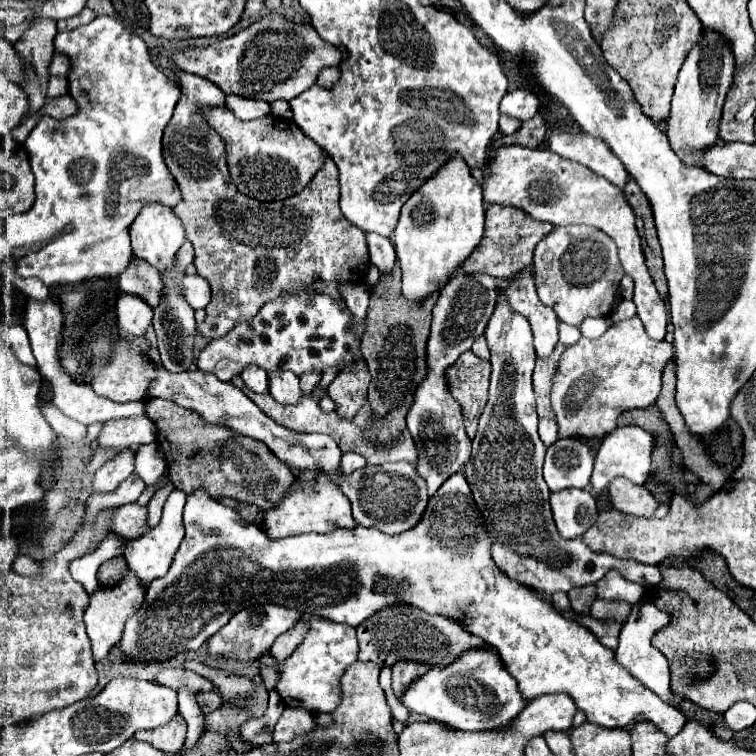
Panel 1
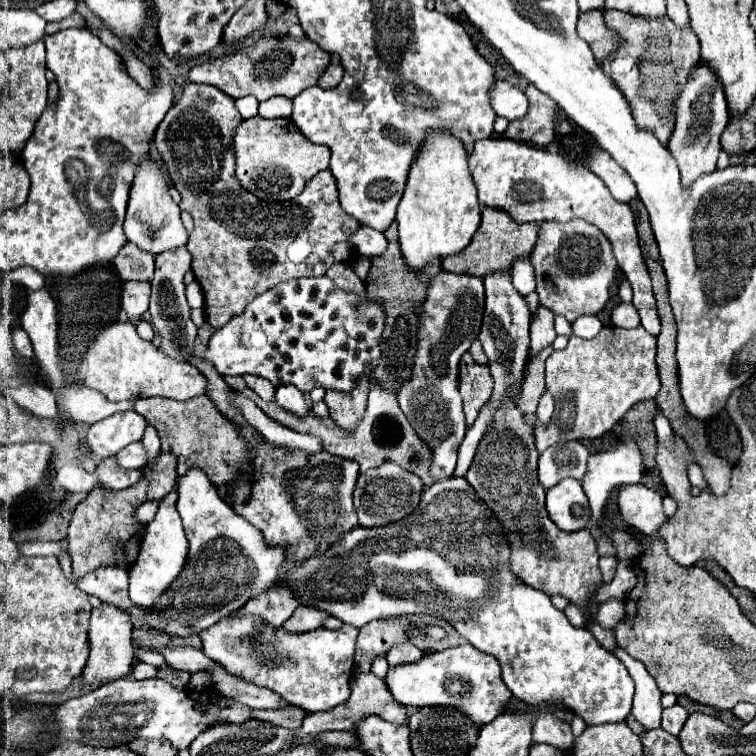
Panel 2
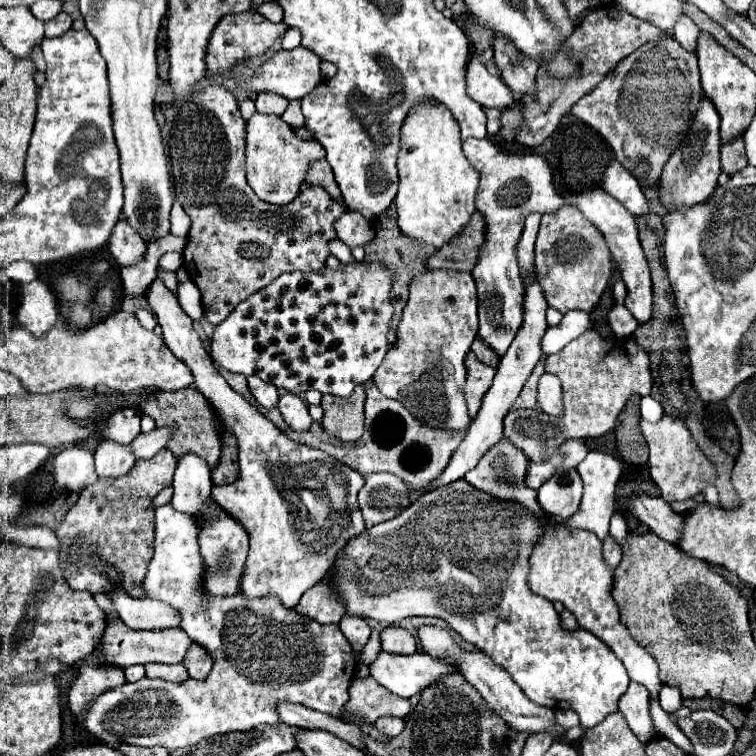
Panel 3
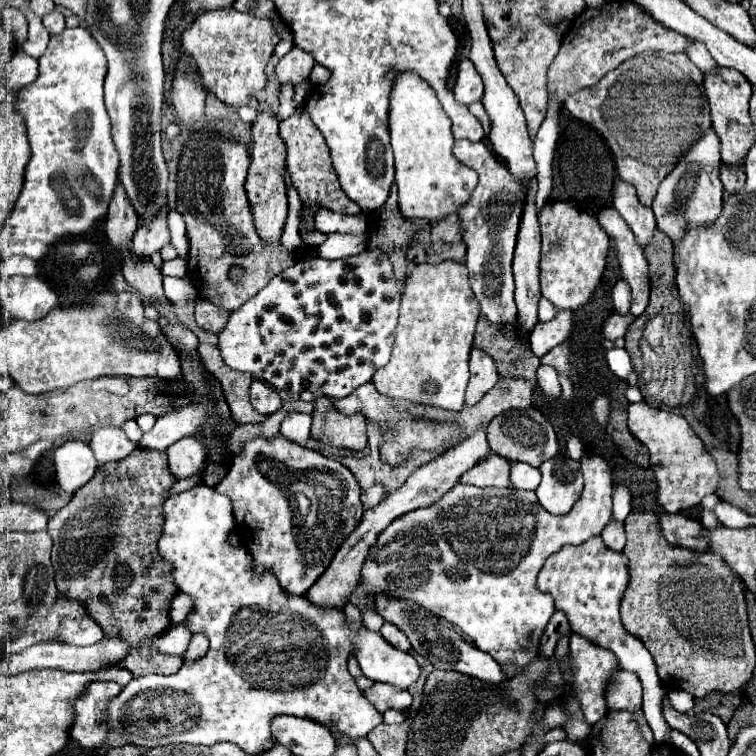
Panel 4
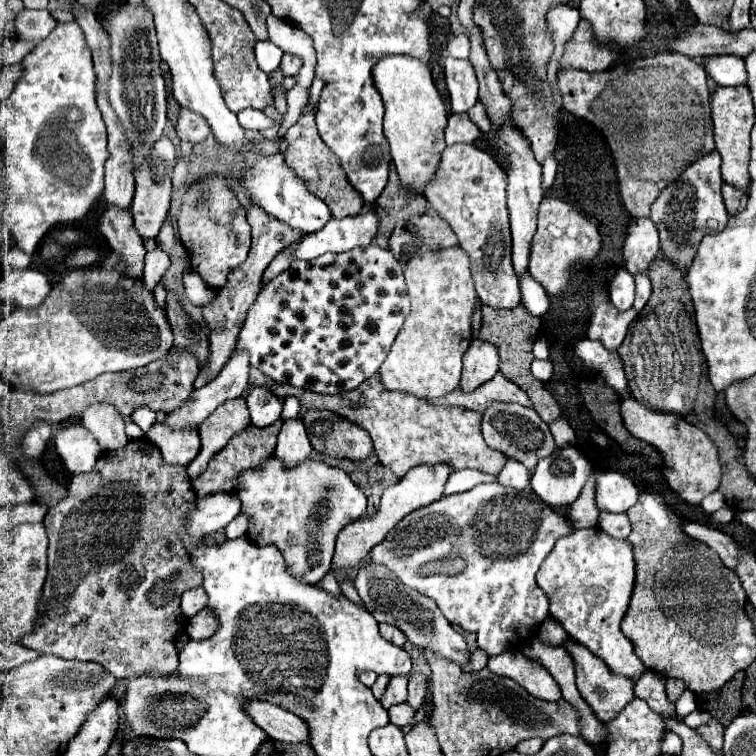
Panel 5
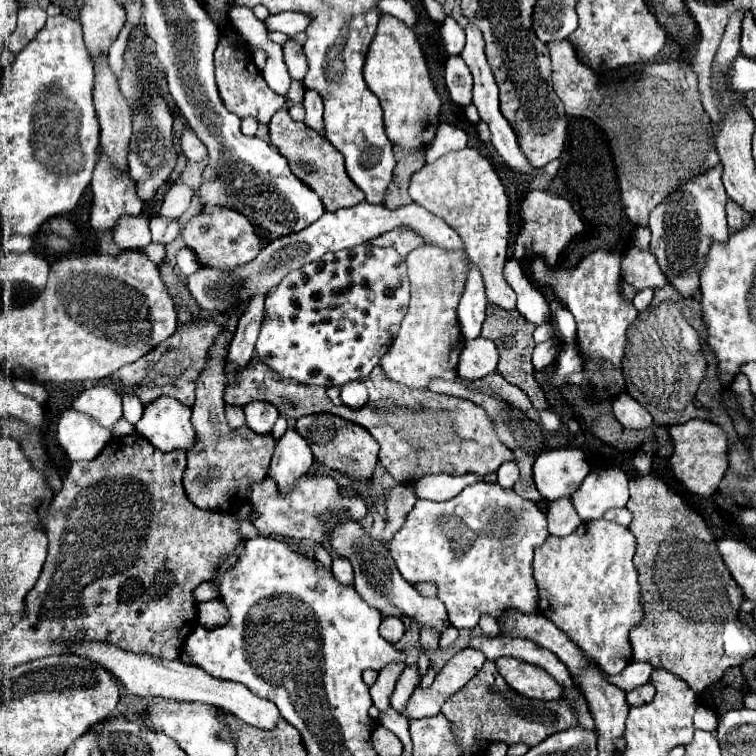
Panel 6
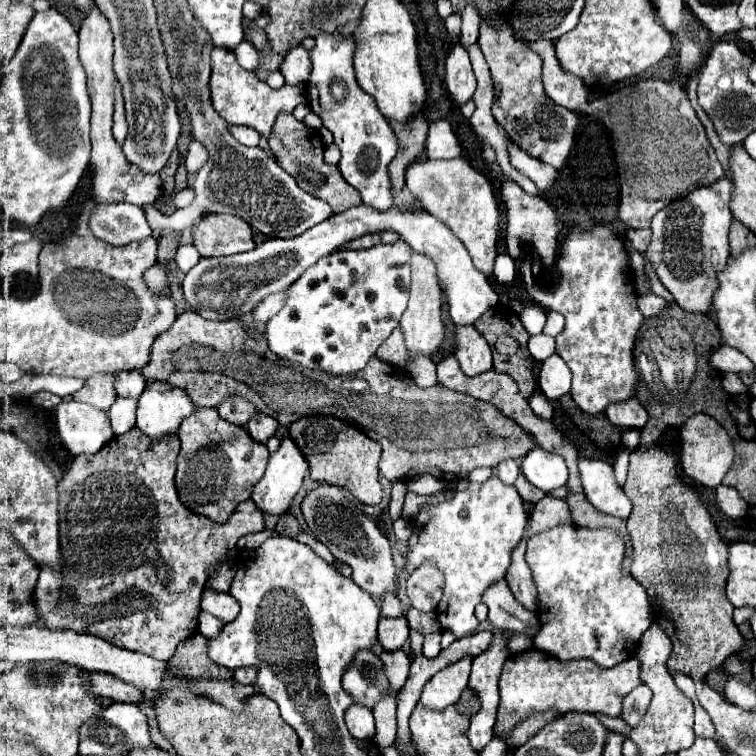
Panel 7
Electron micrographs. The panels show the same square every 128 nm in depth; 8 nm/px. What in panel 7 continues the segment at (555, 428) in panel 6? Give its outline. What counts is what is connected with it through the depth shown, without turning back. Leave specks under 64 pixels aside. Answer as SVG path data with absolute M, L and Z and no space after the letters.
M536 392L536 394L532 396L532 400L528 400L528 402L530 402L530 408L534 410L536 416L546 418L546 420L552 418L552 406L550 406L550 402L546 400L546 396L544 396L542 392Z

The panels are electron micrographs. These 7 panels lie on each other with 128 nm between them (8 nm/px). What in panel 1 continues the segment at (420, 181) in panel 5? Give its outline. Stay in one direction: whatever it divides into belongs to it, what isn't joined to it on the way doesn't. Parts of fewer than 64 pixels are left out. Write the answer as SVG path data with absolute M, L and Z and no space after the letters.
M460 156L444 164L444 168L440 168L430 180L422 184L422 188L412 194L412 198L402 206L398 226L392 234L392 242L396 246L402 270L402 296L406 296L410 302L424 302L460 270L462 262L474 252L474 248L484 236L484 212L486 210L482 202L482 188L472 178L470 168Z

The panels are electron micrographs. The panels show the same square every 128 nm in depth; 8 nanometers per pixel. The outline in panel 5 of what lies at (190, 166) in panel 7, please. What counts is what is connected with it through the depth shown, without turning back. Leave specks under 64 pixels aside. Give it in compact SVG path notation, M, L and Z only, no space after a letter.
M180 108L176 124L176 134L180 140L190 140L192 144L198 144L208 136L208 132L208 122L202 116L192 114L188 108Z

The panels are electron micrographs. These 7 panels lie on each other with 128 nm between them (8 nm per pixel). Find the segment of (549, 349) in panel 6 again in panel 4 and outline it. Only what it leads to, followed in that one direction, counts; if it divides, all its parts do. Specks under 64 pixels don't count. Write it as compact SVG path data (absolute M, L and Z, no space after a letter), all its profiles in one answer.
M540 366L540 368L538 368L538 378L536 378L536 382L538 382L538 388L540 388L548 398L554 398L554 400L560 398L562 388L560 388L558 374L556 374L554 368L550 368L550 366Z

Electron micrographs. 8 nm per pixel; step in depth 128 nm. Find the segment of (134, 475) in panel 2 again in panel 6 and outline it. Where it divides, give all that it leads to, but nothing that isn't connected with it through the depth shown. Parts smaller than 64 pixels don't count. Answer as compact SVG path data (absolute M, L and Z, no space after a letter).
M106 386L84 390L72 400L72 406L78 412L92 416L96 422L100 422L110 432L114 430L116 420L122 418L122 398L116 394L116 390L106 388Z

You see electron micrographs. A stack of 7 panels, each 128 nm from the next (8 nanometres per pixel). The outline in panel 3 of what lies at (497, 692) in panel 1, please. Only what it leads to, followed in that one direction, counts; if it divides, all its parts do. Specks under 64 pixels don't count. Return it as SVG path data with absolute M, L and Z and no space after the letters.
M380 652L378 660L370 666L370 674L372 674L384 688L388 688L390 692L394 692L396 696L412 698L412 696L424 692L426 688L436 686L444 676L448 676L448 674L462 674L462 672L460 672L460 668L456 668L456 664L448 664L448 662L436 660L434 656L424 654L424 652L416 652L416 654L410 654L410 656L398 656L398 654Z

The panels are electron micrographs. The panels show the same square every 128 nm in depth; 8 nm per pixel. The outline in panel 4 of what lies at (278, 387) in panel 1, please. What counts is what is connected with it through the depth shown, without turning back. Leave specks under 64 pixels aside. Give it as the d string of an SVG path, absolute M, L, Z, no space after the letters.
M290 412L280 426L280 434L300 446L306 446L308 438L310 438L310 424L312 424L312 416L302 414L302 412Z

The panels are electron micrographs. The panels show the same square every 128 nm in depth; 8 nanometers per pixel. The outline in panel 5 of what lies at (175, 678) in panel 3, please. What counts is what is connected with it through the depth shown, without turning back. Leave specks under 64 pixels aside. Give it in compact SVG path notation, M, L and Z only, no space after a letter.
M130 440L126 448L116 450L116 452L106 452L100 456L96 462L94 470L84 476L74 476L70 486L68 486L68 496L58 502L56 506L48 508L48 514L44 518L44 526L48 532L50 548L48 548L48 578L44 584L44 594L38 606L40 620L36 624L36 632L30 632L22 638L22 646L32 648L42 654L54 654L58 658L68 658L68 660L86 660L86 662L98 662L102 664L108 672L112 672L116 678L134 678L138 674L144 674L146 670L156 670L160 674L170 674L178 668L178 652L174 648L178 634L182 634L188 626L186 618L180 612L180 596L184 590L200 586L202 574L196 572L192 562L186 556L186 550L182 548L180 534L184 532L184 516L188 510L194 508L196 494L192 490L192 484L188 480L186 468L182 466L172 466L166 464L164 458L160 456L160 450L148 440Z

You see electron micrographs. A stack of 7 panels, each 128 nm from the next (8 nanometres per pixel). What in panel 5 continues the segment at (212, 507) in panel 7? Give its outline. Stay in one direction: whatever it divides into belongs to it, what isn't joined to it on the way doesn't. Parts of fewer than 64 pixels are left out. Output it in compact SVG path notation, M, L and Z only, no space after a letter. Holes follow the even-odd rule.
M252 202L248 206L248 224L252 226L252 248L250 248L248 258L228 274L226 286L218 292L218 296L202 306L204 322L210 328L210 360L208 360L208 368L200 370L200 374L198 374L196 382L194 382L196 388L200 388L200 386L208 384L210 380L214 380L214 376L222 370L226 360L232 356L234 346L236 346L236 338L238 338L238 332L240 332L240 326L242 326L242 320L244 320L248 308L252 306L252 300L260 292L260 288L258 288L260 278L262 278L264 270L268 268L268 264L272 262L272 258L284 246L290 246L292 242L302 240L306 236L302 232L296 232L294 228L288 228L288 224L276 220L274 216L268 216L264 212L264 208L260 208L260 206L252 204ZM278 420L276 424L272 424L268 428L256 428L256 426L250 424L242 432L234 434L232 440L218 452L218 456L212 458L212 462L206 468L206 472L200 478L192 480L194 492L198 496L206 496L206 494L214 494L214 492L234 492L236 490L236 478L238 478L240 472L244 472L248 468L258 468L264 458L274 454L276 436L280 432L280 426L282 426L282 420Z

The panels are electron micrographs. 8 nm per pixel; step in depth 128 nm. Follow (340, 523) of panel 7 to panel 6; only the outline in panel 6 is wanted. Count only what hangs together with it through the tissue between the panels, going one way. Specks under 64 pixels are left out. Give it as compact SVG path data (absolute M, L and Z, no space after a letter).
M344 520L344 526L336 526L332 530L330 546L340 556L350 560L350 564L354 568L354 588L356 588L356 592L362 596L362 600L366 604L376 608L382 614L382 618L396 616L396 618L404 620L406 624L416 622L418 630L432 628L438 634L442 634L446 628L450 628L450 620L448 620L448 612L446 612L444 604L438 598L420 596L420 592L400 576L392 556L384 548L384 544L374 540L372 536L368 536L358 522Z

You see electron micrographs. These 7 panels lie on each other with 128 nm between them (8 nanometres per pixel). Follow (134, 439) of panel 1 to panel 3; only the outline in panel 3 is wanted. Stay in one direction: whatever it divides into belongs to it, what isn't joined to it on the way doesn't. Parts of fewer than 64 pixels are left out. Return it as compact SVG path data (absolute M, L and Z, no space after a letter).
M136 408L116 410L100 426L100 434L116 444L130 444L140 434L140 412Z

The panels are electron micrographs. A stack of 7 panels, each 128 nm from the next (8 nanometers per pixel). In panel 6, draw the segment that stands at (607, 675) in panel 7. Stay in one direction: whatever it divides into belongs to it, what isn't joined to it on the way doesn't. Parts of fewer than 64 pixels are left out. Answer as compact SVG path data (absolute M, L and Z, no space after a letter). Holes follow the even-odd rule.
M502 656L494 662L504 680L522 696L536 700L562 700L564 688L544 668L522 662L518 658ZM632 662L628 664L628 668L622 674L616 676L608 676L608 682L616 684L618 688L622 688L624 692L630 692L632 688L638 688L642 684L646 684L646 680L650 680L652 674L652 666L644 664L644 662Z

